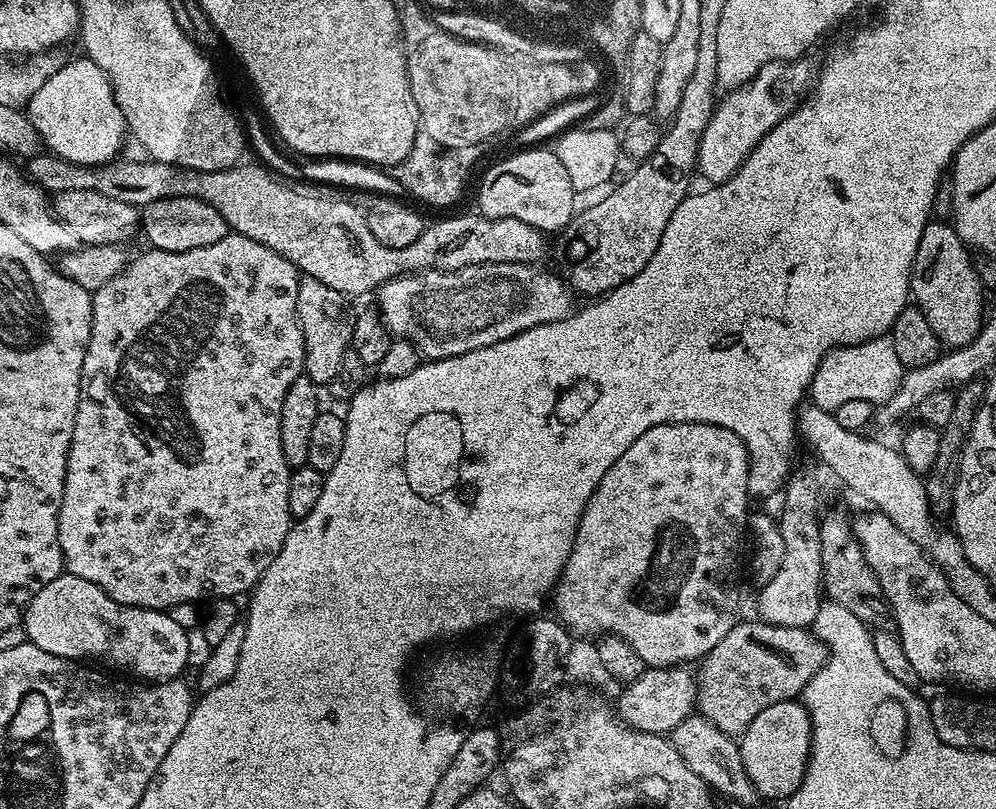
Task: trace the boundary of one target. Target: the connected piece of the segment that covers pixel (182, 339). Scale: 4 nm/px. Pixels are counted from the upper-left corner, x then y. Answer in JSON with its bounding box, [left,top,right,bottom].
[58,234,304,610]

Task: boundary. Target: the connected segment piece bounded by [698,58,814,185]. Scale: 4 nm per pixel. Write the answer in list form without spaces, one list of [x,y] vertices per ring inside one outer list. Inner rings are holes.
[[[801,58],[799,60],[775,60],[772,64],[762,66],[762,70],[758,70],[758,74],[749,84],[731,89],[725,95],[728,97],[724,101],[721,99],[715,105],[709,125],[706,126],[706,130],[702,134],[698,172],[701,172],[706,179],[712,180],[708,182],[713,185],[722,184],[725,180],[729,180],[742,166],[746,157],[755,150],[758,142],[762,142],[762,138],[766,134],[770,134],[770,130],[774,130],[774,126],[778,126],[778,122],[782,122],[791,112],[800,107],[802,101],[809,95],[813,84],[814,68],[812,72],[812,64],[808,58]]]

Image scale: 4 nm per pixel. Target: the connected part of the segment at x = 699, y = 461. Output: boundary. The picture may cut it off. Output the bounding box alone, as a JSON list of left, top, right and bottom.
[554,424,750,668]

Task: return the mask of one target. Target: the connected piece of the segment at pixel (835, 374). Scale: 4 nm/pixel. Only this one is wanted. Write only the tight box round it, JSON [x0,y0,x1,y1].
[810,334,906,414]

